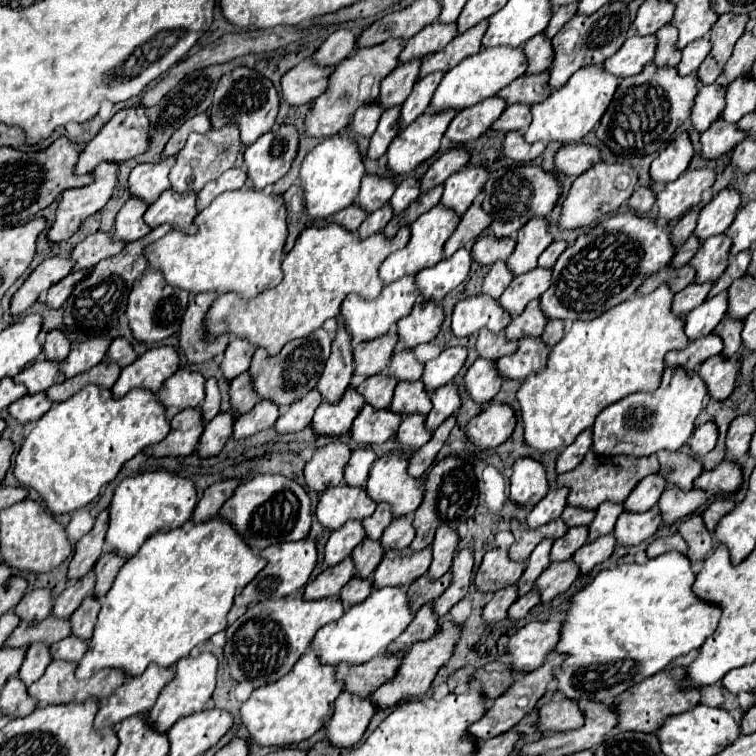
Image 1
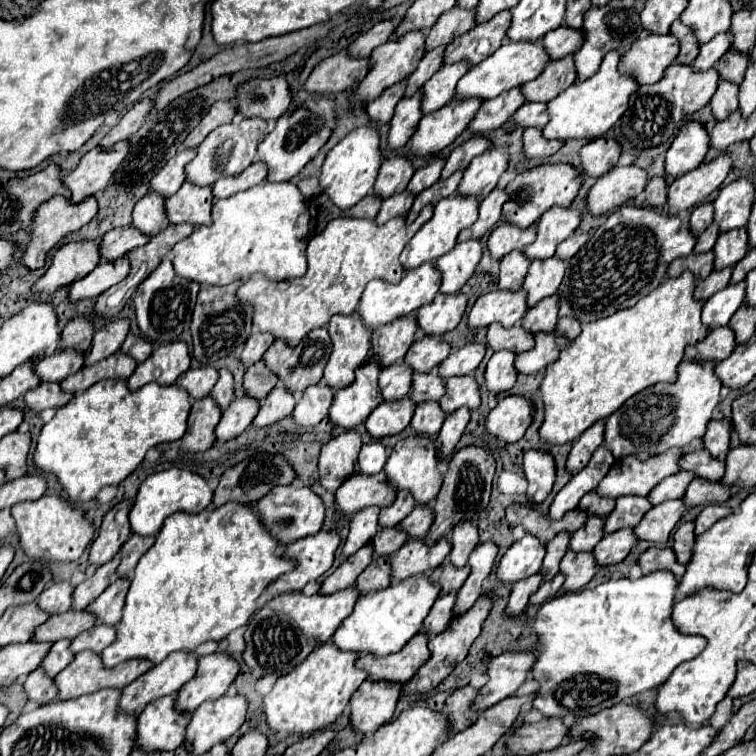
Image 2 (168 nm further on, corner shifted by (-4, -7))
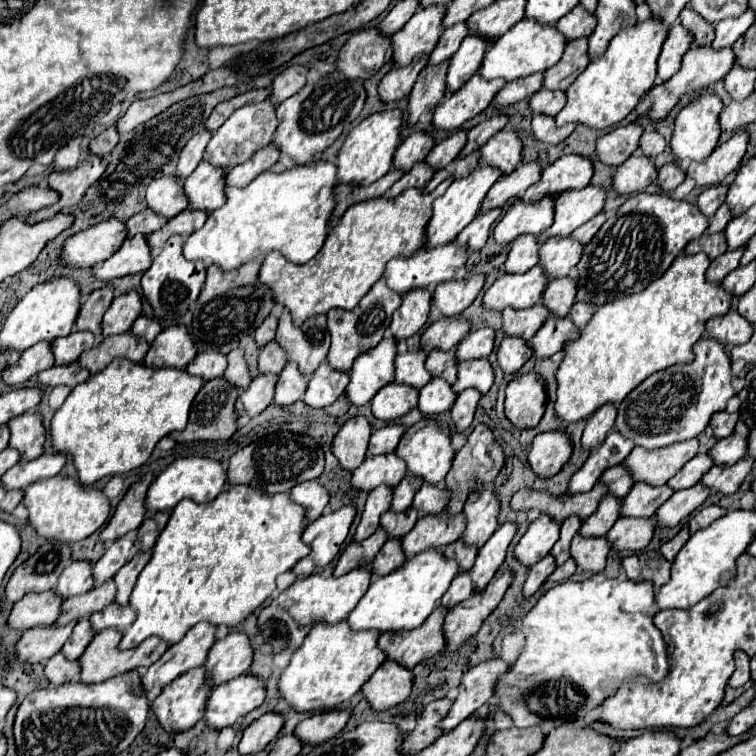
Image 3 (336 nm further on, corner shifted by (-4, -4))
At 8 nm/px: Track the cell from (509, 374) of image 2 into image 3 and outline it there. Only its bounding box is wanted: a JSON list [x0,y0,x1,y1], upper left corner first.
[496,338,532,374]

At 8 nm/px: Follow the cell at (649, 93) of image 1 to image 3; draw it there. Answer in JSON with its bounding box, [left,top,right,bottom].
[644,46,734,120]

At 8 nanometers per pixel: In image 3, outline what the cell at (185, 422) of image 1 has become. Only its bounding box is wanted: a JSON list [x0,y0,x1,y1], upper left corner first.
[170,378,240,442]

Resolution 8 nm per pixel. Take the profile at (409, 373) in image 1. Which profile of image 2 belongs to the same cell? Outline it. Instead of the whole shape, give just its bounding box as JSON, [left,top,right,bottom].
[404,335,452,373]

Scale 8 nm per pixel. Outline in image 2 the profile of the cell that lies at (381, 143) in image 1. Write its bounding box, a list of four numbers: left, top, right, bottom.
[388,91,422,149]

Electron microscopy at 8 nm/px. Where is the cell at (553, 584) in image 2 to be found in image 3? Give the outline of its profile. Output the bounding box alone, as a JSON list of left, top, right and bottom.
[550,558,576,582]

